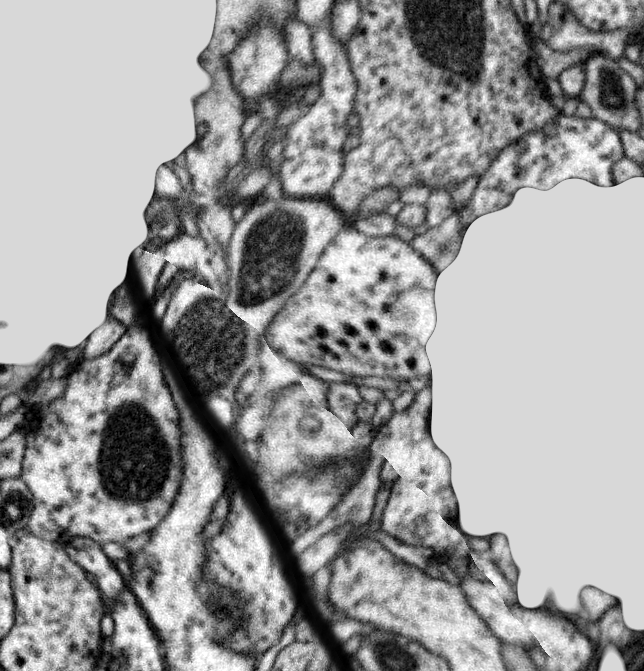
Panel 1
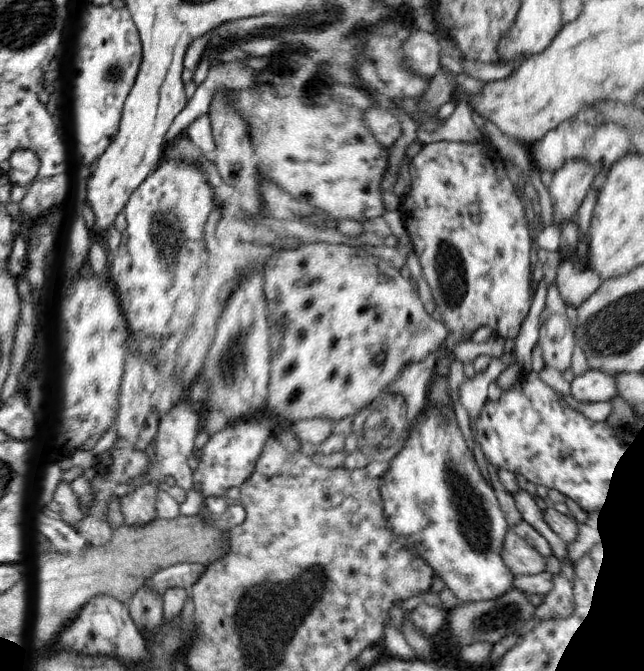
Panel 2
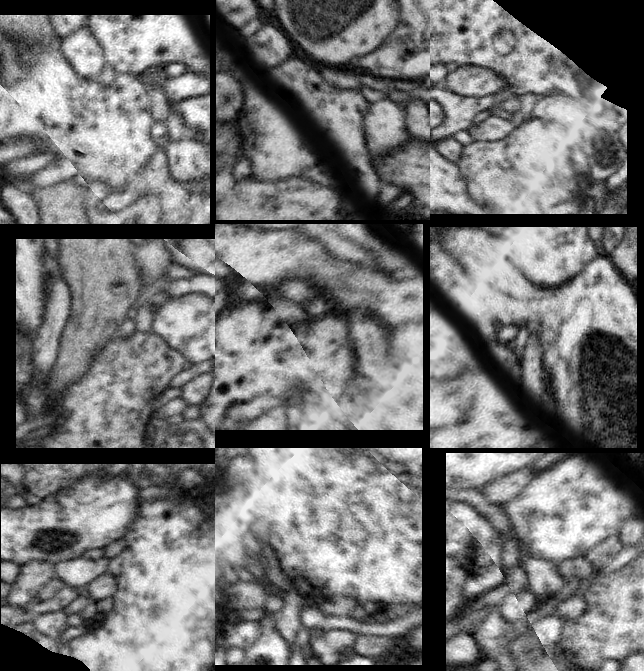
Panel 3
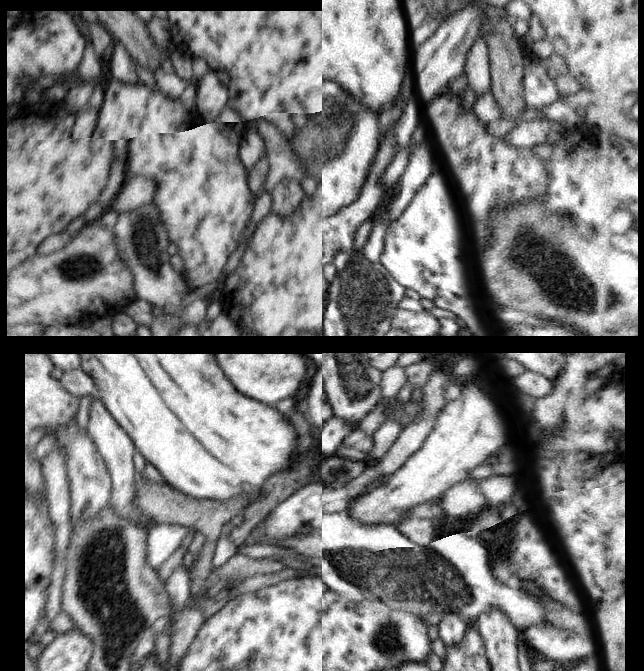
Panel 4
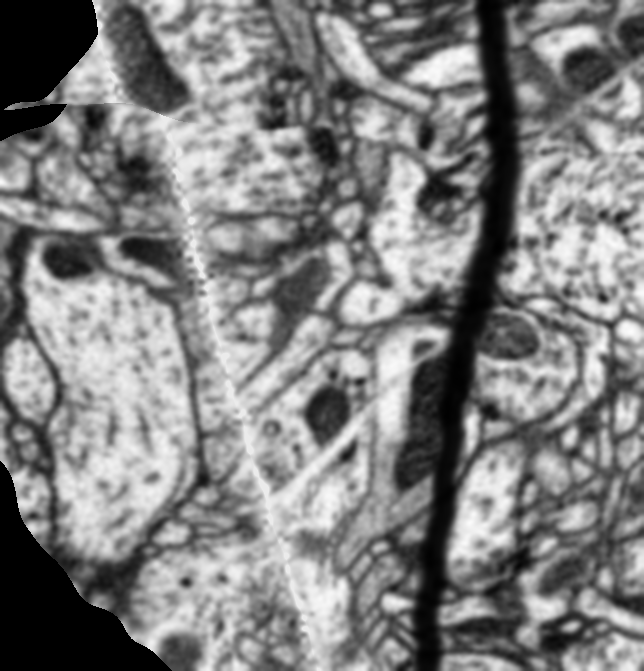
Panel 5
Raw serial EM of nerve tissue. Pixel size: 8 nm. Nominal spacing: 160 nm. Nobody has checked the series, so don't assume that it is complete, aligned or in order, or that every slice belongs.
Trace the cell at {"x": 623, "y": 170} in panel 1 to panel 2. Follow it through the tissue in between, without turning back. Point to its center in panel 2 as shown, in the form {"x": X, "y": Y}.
{"x": 524, "y": 558}

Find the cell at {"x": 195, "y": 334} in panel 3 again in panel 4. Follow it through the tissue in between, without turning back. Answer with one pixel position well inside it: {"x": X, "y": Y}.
{"x": 67, "y": 657}

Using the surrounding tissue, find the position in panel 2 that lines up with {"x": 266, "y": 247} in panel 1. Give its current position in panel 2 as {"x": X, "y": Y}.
{"x": 220, "y": 384}

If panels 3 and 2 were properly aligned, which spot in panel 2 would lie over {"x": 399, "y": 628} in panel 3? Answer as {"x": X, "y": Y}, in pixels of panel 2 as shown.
{"x": 555, "y": 185}

